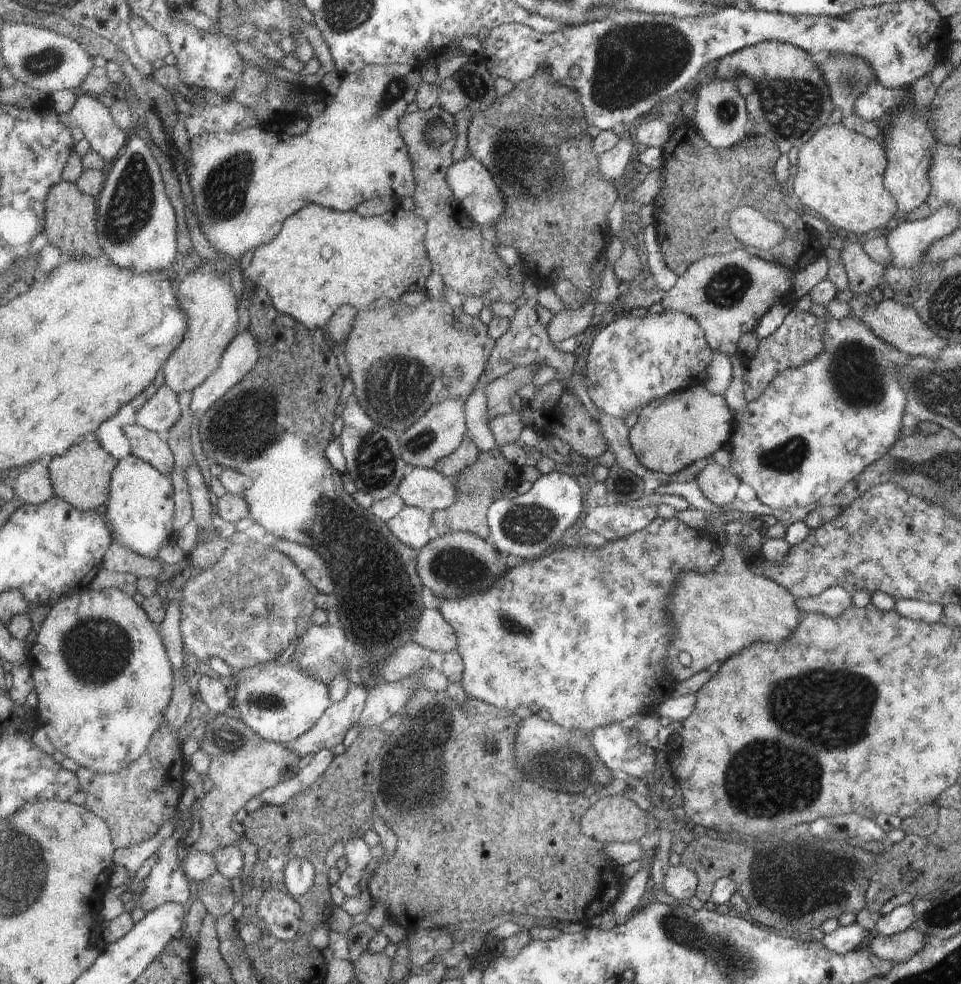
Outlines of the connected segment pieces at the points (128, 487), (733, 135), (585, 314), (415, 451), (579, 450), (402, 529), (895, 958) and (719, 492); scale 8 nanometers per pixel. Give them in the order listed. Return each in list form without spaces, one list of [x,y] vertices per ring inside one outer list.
[[[135,454],[121,459],[112,474],[112,488],[109,495],[106,516],[113,525],[114,542],[155,560],[165,545],[176,544],[174,532],[176,518],[176,490],[172,479],[155,465]]]
[[[714,78],[707,86],[698,86],[694,90],[693,128],[702,139],[713,148],[729,148],[745,138],[745,124],[748,121],[747,107],[744,98],[737,94],[731,80]]]
[[[586,303],[585,306],[578,304],[577,307],[554,313],[547,327],[552,343],[559,344],[571,336],[585,332],[598,320],[594,310],[592,303]]]
[[[449,399],[429,409],[423,418],[399,436],[403,458],[414,467],[433,469],[442,458],[449,457],[463,444],[468,434],[465,399]]]
[[[560,377],[537,389],[539,390],[532,399],[522,401],[522,410],[519,414],[522,417],[522,422],[528,425],[525,427],[534,430],[535,434],[539,432],[542,437],[558,437],[560,440],[570,444],[572,450],[585,459],[596,459],[597,456],[601,456],[601,454],[605,454],[607,450],[610,450],[608,436],[602,429],[601,423],[587,411],[587,408],[583,406],[583,402],[581,402],[579,397],[561,382]]]
[[[407,504],[395,518],[389,521],[389,528],[397,538],[410,546],[415,553],[432,541],[429,538],[429,528],[433,525],[431,512]]]
[[[907,929],[892,935],[879,935],[872,932],[864,945],[877,958],[884,961],[900,963],[908,961],[917,951],[926,944],[928,938],[915,929]]]
[[[711,460],[698,472],[695,481],[703,496],[720,507],[730,504],[740,483],[729,468],[719,466]]]

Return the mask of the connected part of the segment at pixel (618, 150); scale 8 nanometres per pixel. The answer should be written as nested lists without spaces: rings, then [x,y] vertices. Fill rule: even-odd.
[[[629,129],[629,132],[620,137],[617,146],[600,158],[600,169],[604,178],[617,182],[629,175],[629,164],[639,150],[640,146]]]

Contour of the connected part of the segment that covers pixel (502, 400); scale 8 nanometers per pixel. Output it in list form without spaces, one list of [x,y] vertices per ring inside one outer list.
[[[529,365],[528,367],[516,368],[507,376],[494,380],[485,386],[490,422],[501,415],[510,415],[514,412],[513,406],[511,406],[511,398],[521,390],[522,386],[531,384],[536,366]]]

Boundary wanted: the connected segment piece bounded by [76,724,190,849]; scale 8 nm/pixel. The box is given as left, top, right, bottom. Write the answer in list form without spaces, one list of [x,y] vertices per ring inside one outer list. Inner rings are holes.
[[[163,724],[149,743],[146,754],[119,772],[95,773],[85,767],[77,770],[83,792],[87,792],[84,808],[108,823],[117,849],[149,841],[157,836],[159,827],[175,816],[177,806],[181,806],[181,794],[190,785],[183,778],[183,764],[189,767],[187,759],[181,750],[181,740]]]

